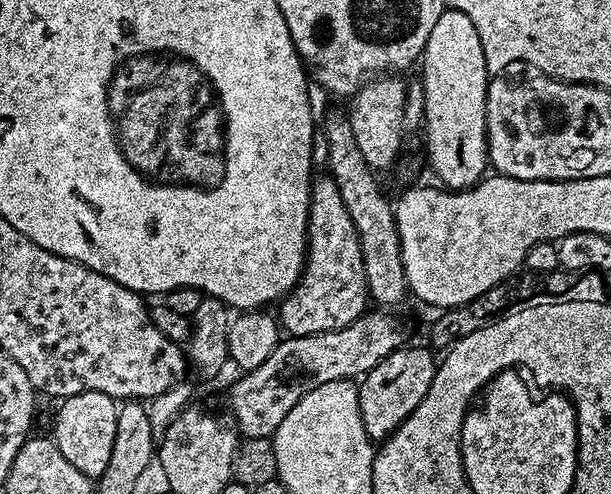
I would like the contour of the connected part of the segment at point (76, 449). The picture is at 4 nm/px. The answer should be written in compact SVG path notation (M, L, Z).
M83 392L73 396L65 396L59 401L60 409L56 412L56 433L54 439L58 450L70 461L70 466L75 466L82 470L82 474L99 478L102 470L110 462L110 454L114 450L114 430L118 430L118 404L110 399L106 394L97 392Z

